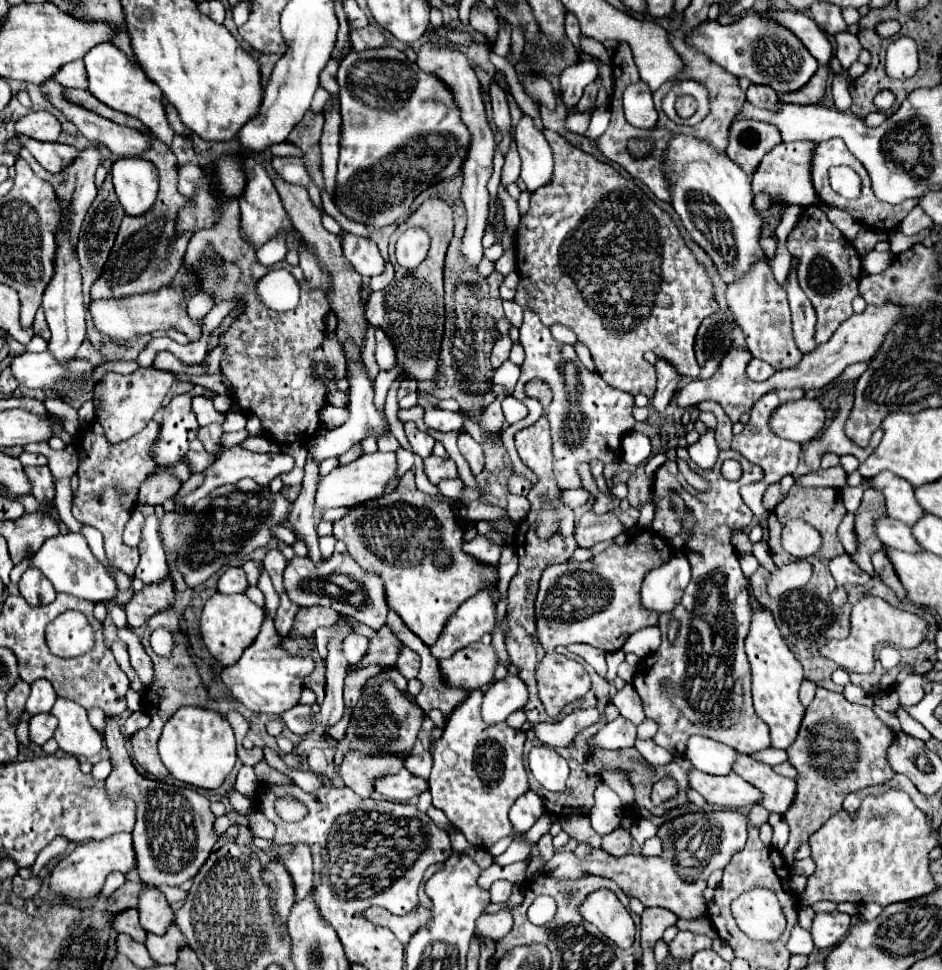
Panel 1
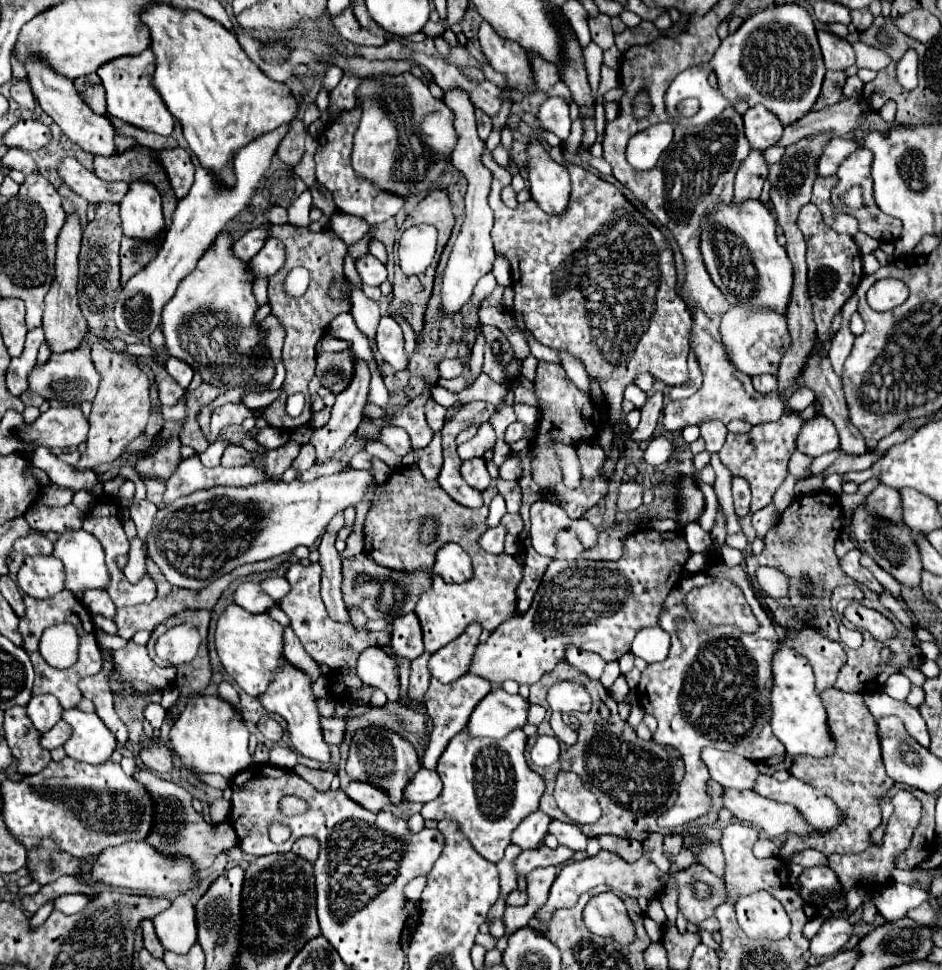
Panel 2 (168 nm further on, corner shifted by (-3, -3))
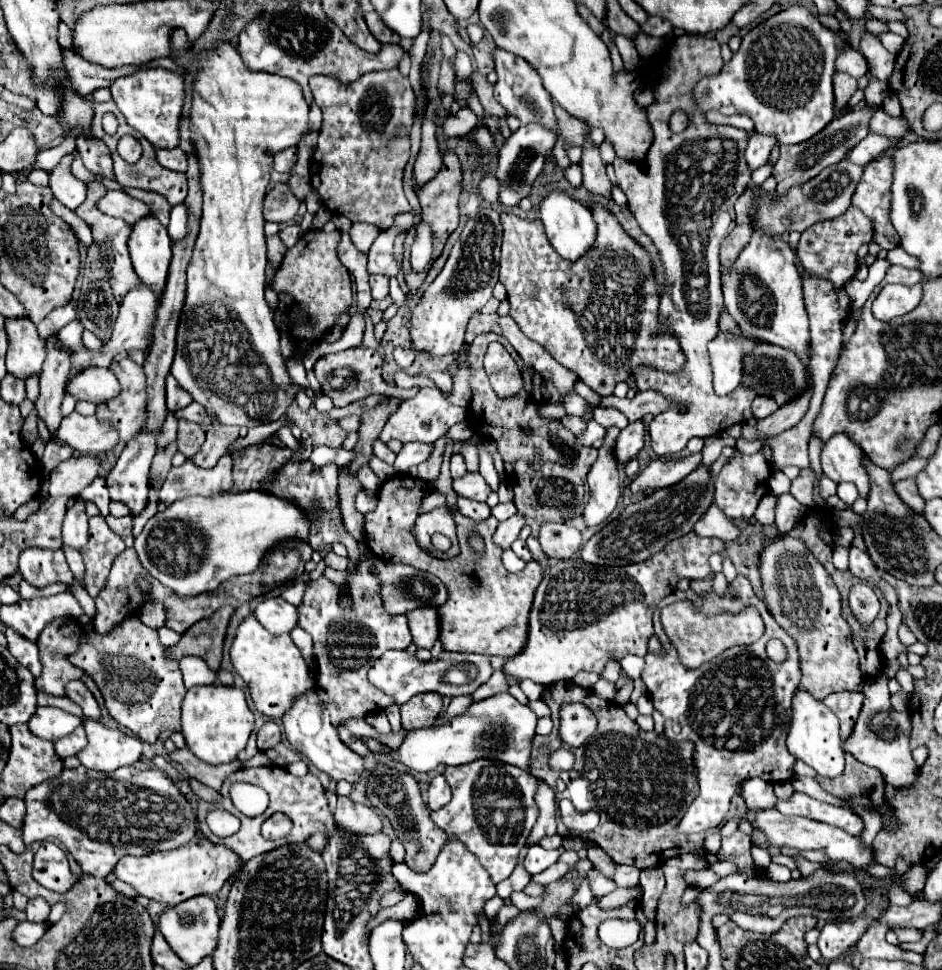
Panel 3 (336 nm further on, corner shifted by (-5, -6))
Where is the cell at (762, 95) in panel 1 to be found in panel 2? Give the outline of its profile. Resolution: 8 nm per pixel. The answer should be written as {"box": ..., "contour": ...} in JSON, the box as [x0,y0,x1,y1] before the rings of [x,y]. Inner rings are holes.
{"box":[743,105,783,151],"contour":[[[761,105],[747,109],[743,121],[745,121],[745,137],[751,149],[755,151],[765,151],[767,147],[775,145],[783,135],[779,119]]]}

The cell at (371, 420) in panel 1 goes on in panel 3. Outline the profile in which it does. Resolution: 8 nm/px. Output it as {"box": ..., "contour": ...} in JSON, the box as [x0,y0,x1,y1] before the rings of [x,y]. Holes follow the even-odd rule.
{"box":[393,442,431,474],"contour":[[[407,442],[407,444],[403,444],[401,452],[397,454],[397,460],[395,460],[393,468],[403,474],[403,472],[407,472],[411,466],[417,466],[417,464],[421,464],[423,460],[427,460],[429,452],[431,452],[431,444]]]}

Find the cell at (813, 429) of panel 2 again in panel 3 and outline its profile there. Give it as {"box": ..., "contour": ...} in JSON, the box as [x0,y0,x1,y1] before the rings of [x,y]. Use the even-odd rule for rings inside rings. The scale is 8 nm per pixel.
{"box":[821,434,869,498],"contour":[[[833,434],[821,450],[821,468],[833,482],[853,482],[859,494],[867,498],[869,476],[861,466],[861,450],[845,438],[845,434]]]}

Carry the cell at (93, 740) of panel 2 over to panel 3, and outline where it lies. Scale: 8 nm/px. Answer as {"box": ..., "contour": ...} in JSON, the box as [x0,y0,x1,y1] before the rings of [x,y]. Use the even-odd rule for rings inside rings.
{"box":[77,720,141,772],"contour":[[[97,720],[83,722],[89,744],[77,754],[85,768],[111,772],[119,766],[131,766],[141,758],[141,740],[119,730],[107,728]]]}

